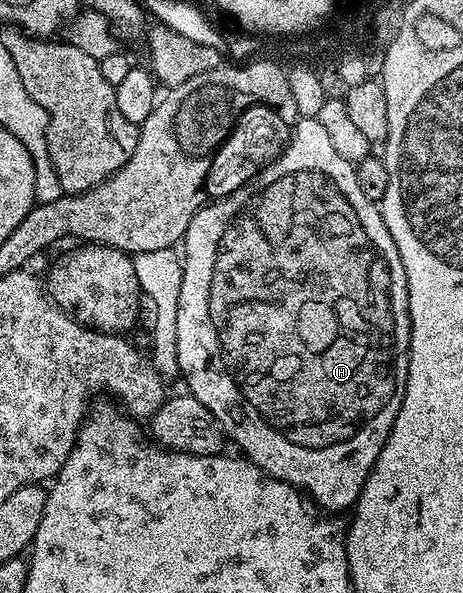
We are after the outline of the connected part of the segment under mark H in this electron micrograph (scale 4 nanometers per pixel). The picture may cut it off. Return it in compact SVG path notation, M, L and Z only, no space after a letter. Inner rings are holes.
M298 118L297 122L292 124L288 143L282 153L277 156L273 162L262 168L252 180L245 183L238 191L231 193L225 198L214 198L198 209L185 234L183 240L183 248L184 247L184 271L182 273L182 289L179 294L177 337L178 369L180 371L180 378L182 380L185 379L186 385L189 386L186 387L188 394L193 395L199 401L203 401L203 405L207 405L207 409L215 417L215 421L221 424L222 431L224 431L226 436L231 440L232 446L234 443L234 445L238 447L236 450L240 452L244 458L251 460L256 467L263 469L271 477L275 477L279 481L290 483L293 487L296 487L298 491L308 496L322 512L337 513L333 511L345 510L345 512L348 512L350 508L356 504L359 493L363 489L363 485L367 481L367 477L371 473L371 469L375 465L375 461L379 457L379 453L391 433L393 422L399 413L399 405L405 396L407 369L409 368L409 342L411 341L411 325L413 322L409 316L407 273L403 269L403 261L399 257L399 249L395 249L395 241L391 241L391 233L383 221L380 206L371 202L370 199L361 192L354 164L348 163L343 157L339 157L339 152L331 146L331 140L329 140L326 131L323 130L323 125L319 125L317 118Z

